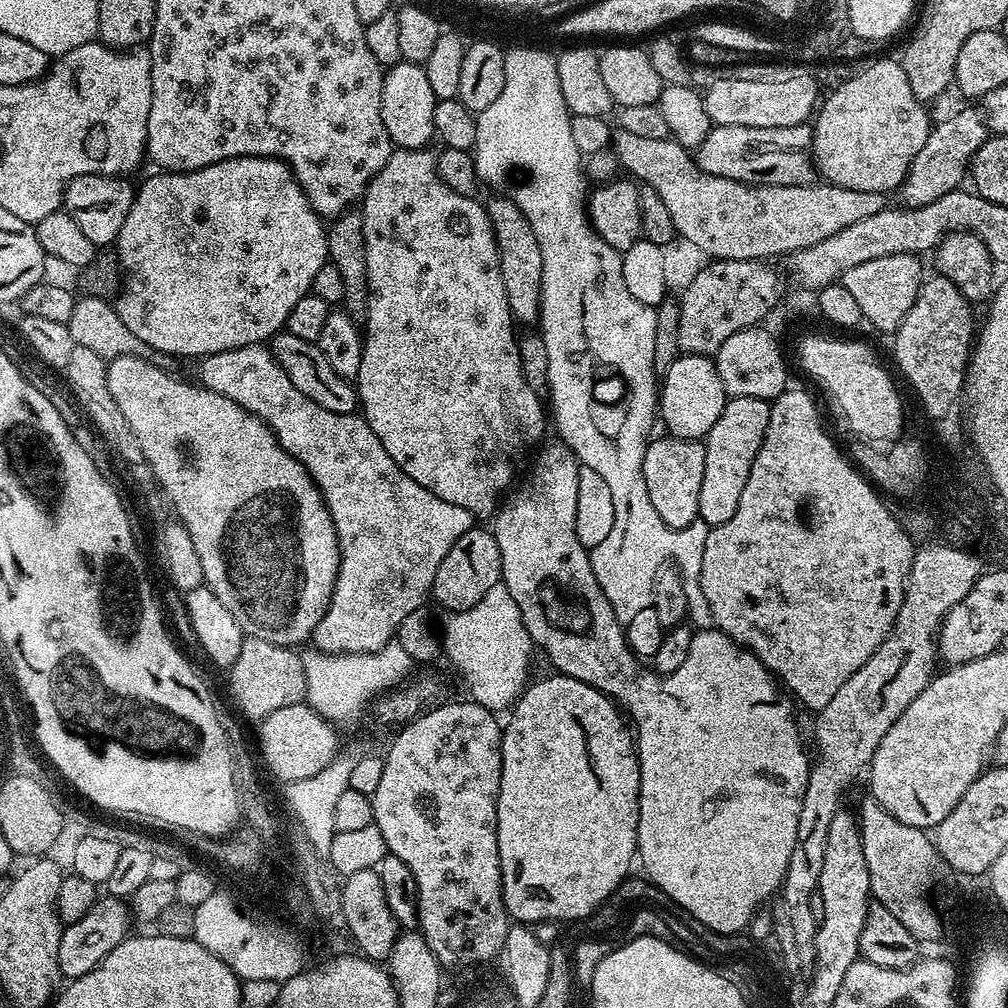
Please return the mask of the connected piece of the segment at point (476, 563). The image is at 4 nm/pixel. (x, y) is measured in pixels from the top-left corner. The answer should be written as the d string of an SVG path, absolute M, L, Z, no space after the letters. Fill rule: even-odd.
M474 526L454 546L450 546L450 554L442 558L442 566L438 566L438 574L434 574L431 599L437 600L448 612L461 612L478 602L482 602L482 594L494 585L501 583L500 551L495 535L480 526Z

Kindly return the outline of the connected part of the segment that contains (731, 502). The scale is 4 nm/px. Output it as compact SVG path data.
M733 396L725 399L718 422L714 422L702 441L706 450L706 470L702 474L702 491L698 493L698 517L703 523L715 526L734 518L746 478L750 478L750 466L754 466L754 458L762 446L771 409L771 403L762 398Z

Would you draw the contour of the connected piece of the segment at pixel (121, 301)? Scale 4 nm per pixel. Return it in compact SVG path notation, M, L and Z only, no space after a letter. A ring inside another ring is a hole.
M235 156L229 160L223 160L222 162L214 162L210 166L199 168L193 172L161 171L156 175L160 176L148 176L141 184L138 184L136 188L136 197L130 206L130 214L126 214L126 222L122 222L122 230L116 236L114 251L116 255L120 257L120 266L122 269L122 287L120 295L117 296L114 301L114 307L118 314L118 318L122 318L122 323L133 332L134 338L141 340L145 349L152 351L153 348L154 351L165 352L168 356L196 356L195 358L203 358L206 356L213 356L219 352L225 352L226 350L234 350L242 346L250 346L251 344L264 344L265 342L271 341L272 337L287 325L288 319L290 318L290 310L294 310L294 306L303 296L307 296L311 293L312 283L314 282L314 277L318 275L318 270L322 270L322 266L329 263L328 234L325 221L313 210L312 204L306 198L304 191L300 188L300 183L297 182L296 177L292 175L292 169L289 168L283 160L276 159L275 156Z

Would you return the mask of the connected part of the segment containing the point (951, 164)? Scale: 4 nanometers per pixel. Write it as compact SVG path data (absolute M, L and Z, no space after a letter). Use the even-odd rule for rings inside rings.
M979 107L976 108L964 108L961 112L952 112L945 120L940 120L937 124L935 121L931 125L926 142L922 145L922 150L914 154L914 162L902 185L903 203L907 207L926 206L942 198L942 194L957 191L963 185L960 184L963 180L965 183L970 172L972 155L990 135L985 113Z

